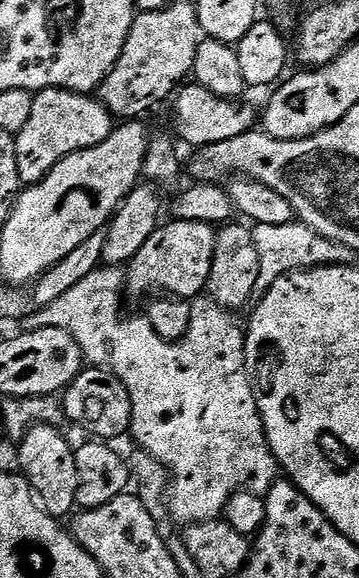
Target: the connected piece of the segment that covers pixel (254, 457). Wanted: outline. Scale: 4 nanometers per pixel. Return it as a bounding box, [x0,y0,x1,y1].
[19,265,279,523]

